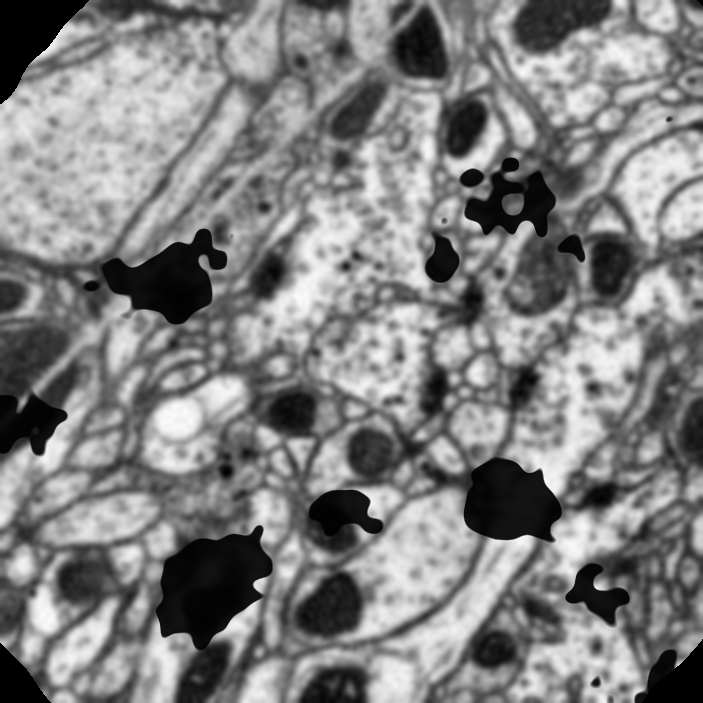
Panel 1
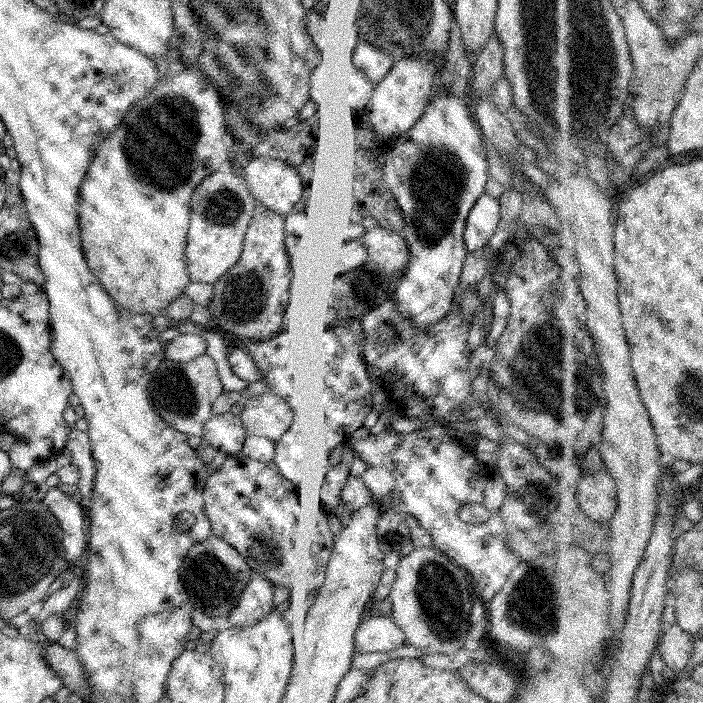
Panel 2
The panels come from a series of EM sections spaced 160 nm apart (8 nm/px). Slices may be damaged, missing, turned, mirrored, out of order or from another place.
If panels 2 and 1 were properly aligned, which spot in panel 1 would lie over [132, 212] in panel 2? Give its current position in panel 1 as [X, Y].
[396, 591]

